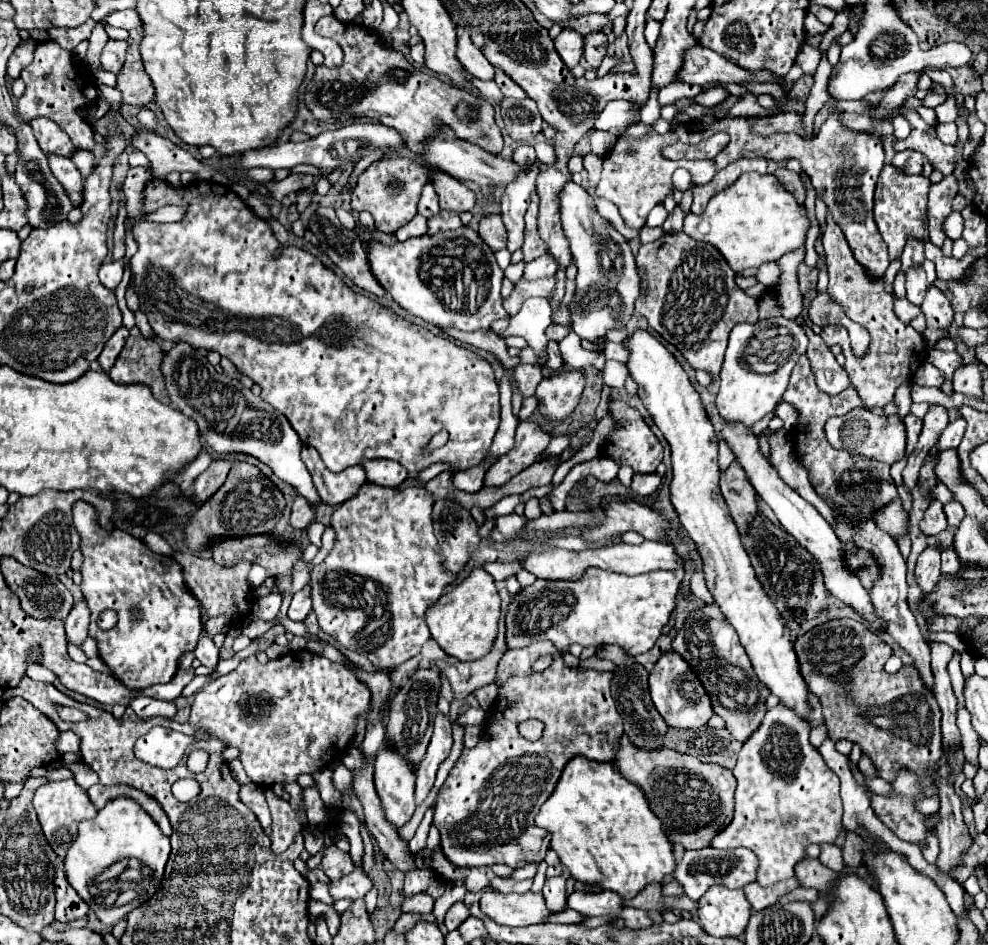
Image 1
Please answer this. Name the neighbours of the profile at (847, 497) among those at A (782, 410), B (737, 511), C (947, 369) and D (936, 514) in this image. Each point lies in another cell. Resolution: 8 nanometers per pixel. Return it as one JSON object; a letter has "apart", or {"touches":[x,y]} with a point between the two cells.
{"A":{"touches":[795,411]},"B":"apart","C":"apart","D":"apart"}

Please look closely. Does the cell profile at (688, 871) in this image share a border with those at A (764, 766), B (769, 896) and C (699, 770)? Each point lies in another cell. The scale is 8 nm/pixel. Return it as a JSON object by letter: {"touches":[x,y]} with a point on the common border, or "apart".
{"A":{"touches":[743,847]},"B":{"touches":[749,884]},"C":{"touches":[697,849]}}

